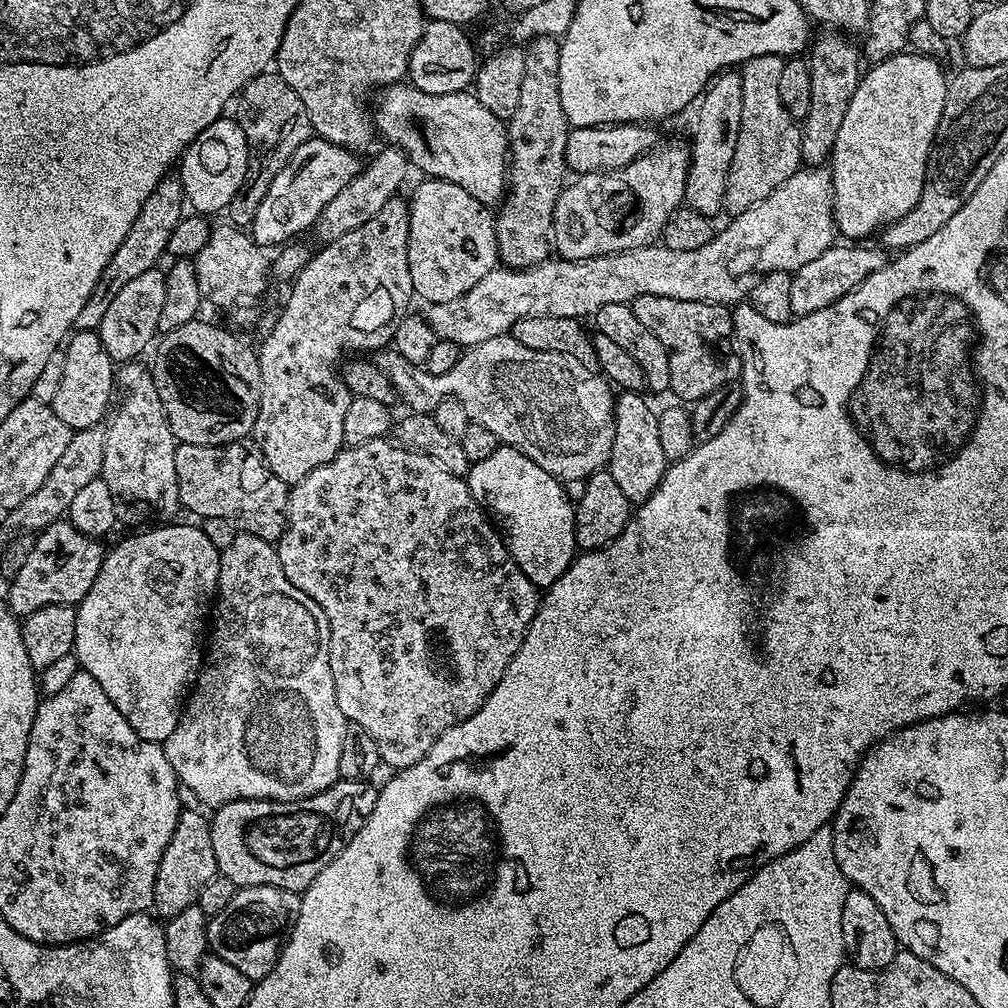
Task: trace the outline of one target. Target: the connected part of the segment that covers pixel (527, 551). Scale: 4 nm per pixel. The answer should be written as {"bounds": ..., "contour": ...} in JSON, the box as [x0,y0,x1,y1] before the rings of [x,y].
{"bounds":[466,446,578,590],"contour":[[[499,446],[488,458],[473,463],[466,479],[474,499],[489,513],[497,512],[501,516],[499,527],[522,574],[540,590],[558,582],[578,555],[576,509],[573,497],[564,493],[565,485],[546,474],[538,462],[530,462],[517,448],[507,446]]]}

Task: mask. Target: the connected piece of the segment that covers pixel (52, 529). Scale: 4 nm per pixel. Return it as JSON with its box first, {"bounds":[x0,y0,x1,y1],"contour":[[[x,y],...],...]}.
{"bounds":[6,519,106,618],"contour":[[[67,519],[46,526],[34,539],[34,550],[26,557],[22,570],[7,585],[6,599],[13,616],[23,618],[42,610],[42,606],[79,606],[82,598],[94,586],[106,548],[97,537],[87,536],[69,524]]]}

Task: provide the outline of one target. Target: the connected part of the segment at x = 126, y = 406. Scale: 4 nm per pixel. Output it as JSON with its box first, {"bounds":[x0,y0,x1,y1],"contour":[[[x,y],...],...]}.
{"bounds":[100,362,182,522],"contour":[[[124,362],[115,369],[115,387],[124,391],[124,397],[120,405],[118,400],[104,428],[106,450],[100,474],[117,501],[145,504],[154,515],[161,516],[161,521],[168,522],[182,508],[178,494],[178,470],[174,470],[178,441],[162,410],[151,367],[147,363],[140,363]]]}

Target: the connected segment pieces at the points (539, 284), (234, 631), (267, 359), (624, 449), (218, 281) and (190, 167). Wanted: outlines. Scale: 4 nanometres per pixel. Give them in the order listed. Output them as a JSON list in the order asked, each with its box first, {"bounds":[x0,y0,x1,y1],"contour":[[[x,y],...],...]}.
[{"bounds":[426,166,837,346],"contour":[[[804,166],[799,172],[795,172],[790,178],[786,178],[786,182],[782,182],[782,186],[778,186],[778,190],[774,190],[774,194],[770,194],[766,198],[762,198],[762,202],[758,202],[754,206],[750,206],[750,210],[742,210],[735,213],[731,217],[732,221],[725,226],[724,232],[717,231],[713,235],[710,242],[706,242],[706,246],[702,246],[698,250],[670,250],[661,246],[659,243],[648,244],[645,248],[635,248],[634,250],[626,250],[625,252],[615,252],[609,256],[599,256],[593,260],[561,260],[559,258],[549,258],[543,260],[541,264],[536,264],[532,268],[505,268],[497,267],[490,274],[486,274],[486,278],[482,278],[482,282],[470,286],[470,290],[466,290],[466,294],[462,294],[462,298],[450,298],[450,302],[438,302],[437,304],[428,304],[426,310],[426,319],[428,325],[436,331],[437,337],[442,340],[449,340],[461,346],[471,346],[478,342],[486,342],[486,338],[494,338],[511,333],[514,322],[518,322],[522,318],[529,316],[530,318],[574,318],[580,320],[588,316],[595,317],[598,310],[602,310],[602,306],[610,306],[613,302],[619,304],[631,304],[634,298],[638,298],[642,294],[662,294],[662,298],[682,298],[683,300],[704,300],[707,304],[722,304],[725,306],[736,306],[741,303],[740,300],[749,295],[752,291],[753,281],[751,279],[744,280],[747,276],[755,277],[757,274],[767,274],[769,272],[790,272],[794,273],[802,266],[806,266],[806,262],[814,262],[814,258],[818,258],[818,254],[825,252],[827,248],[831,248],[834,243],[834,237],[837,235],[836,219],[832,217],[832,174],[827,167],[824,166]]]},{"bounds":[162,532,348,806],"contour":[[[240,532],[220,554],[216,599],[210,616],[210,635],[202,656],[202,667],[180,713],[178,726],[174,726],[174,734],[162,741],[164,753],[177,781],[185,789],[188,787],[202,803],[211,806],[231,800],[305,800],[341,779],[342,738],[346,738],[348,725],[342,710],[338,710],[338,698],[334,694],[334,674],[330,674],[330,626],[326,622],[326,614],[322,614],[322,606],[318,606],[310,594],[302,594],[302,590],[298,590],[298,586],[286,578],[286,570],[282,570],[282,562],[278,562],[276,549],[269,541],[251,536],[248,532]]]},{"bounds":[250,194,414,485],"contour":[[[400,194],[392,196],[390,202],[386,202],[386,206],[382,206],[374,218],[370,218],[370,222],[323,245],[317,256],[316,253],[309,255],[308,265],[291,281],[292,293],[276,325],[269,330],[268,337],[258,344],[256,357],[262,382],[250,440],[264,456],[271,472],[282,478],[286,485],[302,482],[310,470],[326,466],[326,462],[330,462],[330,458],[337,456],[341,448],[345,447],[342,422],[346,419],[346,410],[350,410],[350,402],[354,397],[341,380],[339,371],[335,367],[332,369],[328,360],[339,361],[345,354],[372,354],[387,349],[392,343],[398,322],[409,315],[408,303],[414,300],[408,262],[410,204],[402,197]]]},{"bounds":[606,391,670,506],"contour":[[[621,391],[615,397],[614,410],[614,446],[608,459],[606,470],[618,482],[622,494],[626,494],[628,503],[639,506],[648,501],[654,490],[662,482],[664,471],[670,461],[662,452],[661,439],[658,438],[658,412],[644,401],[645,397],[638,392]]]},{"bounds":[194,222,270,310],"contour":[[[223,222],[211,229],[206,246],[194,258],[198,290],[205,301],[227,310],[240,310],[252,303],[268,288],[270,256],[243,228]]]},{"bounds":[178,118,247,214],"contour":[[[234,118],[210,122],[210,126],[206,126],[206,130],[184,149],[178,161],[178,179],[184,188],[187,207],[196,214],[223,213],[246,178],[247,165],[246,134],[242,134],[240,123]]]}]

